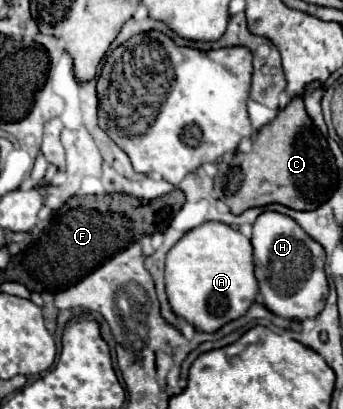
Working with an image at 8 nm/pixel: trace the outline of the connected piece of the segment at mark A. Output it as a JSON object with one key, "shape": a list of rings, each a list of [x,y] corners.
{"shape":[[[204,222],[198,228],[190,230],[186,236],[182,236],[168,252],[164,280],[166,280],[166,296],[170,310],[188,324],[192,324],[196,330],[216,332],[224,324],[244,316],[256,300],[258,280],[254,276],[252,244],[238,228],[232,228],[222,222]]]}

